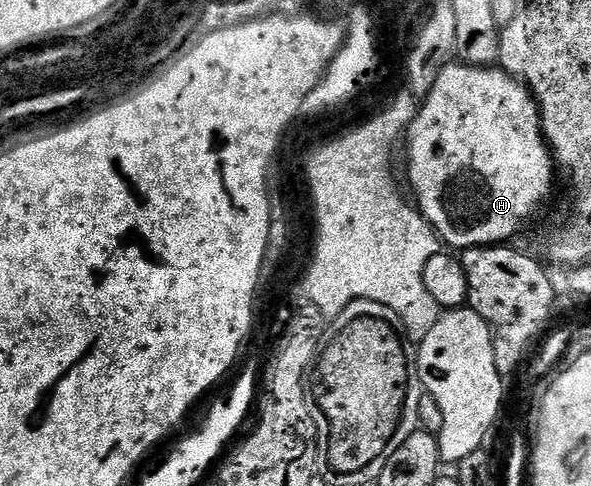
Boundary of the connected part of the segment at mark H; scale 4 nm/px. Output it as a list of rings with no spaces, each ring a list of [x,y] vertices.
[[[450,63],[445,66],[443,72],[438,75],[435,79],[435,87],[431,87],[431,91],[424,99],[420,102],[419,108],[417,110],[416,117],[413,118],[412,125],[409,126],[407,130],[407,141],[409,137],[409,181],[413,184],[413,193],[417,196],[417,201],[415,200],[416,208],[421,210],[421,214],[425,216],[425,220],[428,221],[429,226],[431,226],[438,235],[438,238],[442,242],[445,241],[450,250],[453,251],[464,251],[466,249],[474,249],[480,245],[500,245],[502,243],[509,243],[513,236],[532,219],[537,213],[537,208],[544,203],[549,197],[549,192],[553,189],[553,173],[555,177],[555,157],[551,152],[549,143],[545,139],[545,133],[541,130],[541,110],[537,108],[537,101],[534,99],[533,94],[529,91],[529,86],[525,84],[524,81],[516,78],[511,73],[506,73],[504,69],[500,67],[482,67],[479,65],[467,65],[464,63]]]

